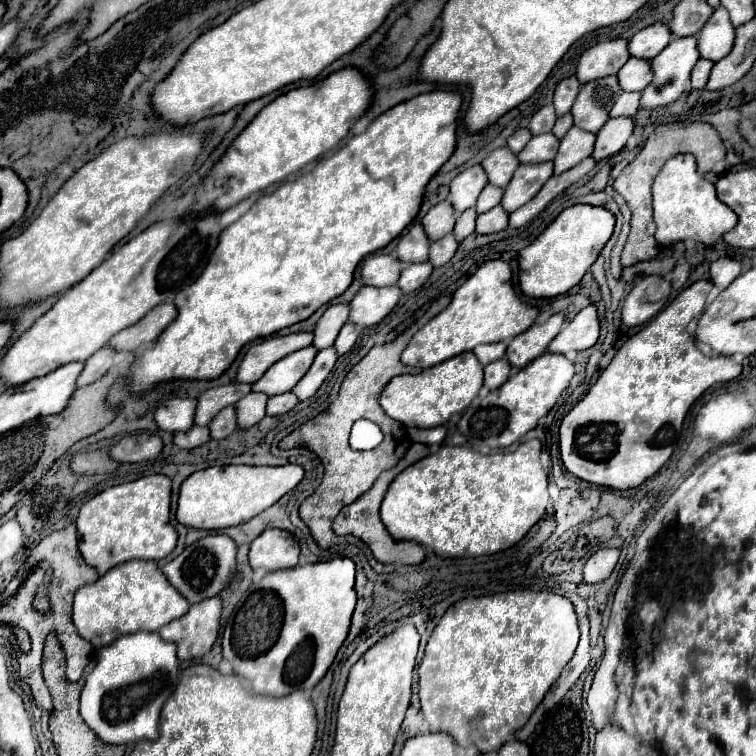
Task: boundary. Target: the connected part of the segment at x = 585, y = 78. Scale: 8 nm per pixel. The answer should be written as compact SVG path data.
M616 38L616 40L600 42L600 44L588 48L580 56L576 76L578 76L580 84L586 84L590 80L616 74L626 64L628 58L630 58L628 40Z

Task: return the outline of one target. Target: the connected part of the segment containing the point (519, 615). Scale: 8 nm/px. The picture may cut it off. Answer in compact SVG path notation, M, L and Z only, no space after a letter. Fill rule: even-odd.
M514 590L458 600L440 618L418 666L422 714L428 720L430 730L446 732L454 736L458 746L476 746L482 754L498 750L508 736L530 720L532 712L572 658L578 646L578 636L580 630L572 602L552 592Z

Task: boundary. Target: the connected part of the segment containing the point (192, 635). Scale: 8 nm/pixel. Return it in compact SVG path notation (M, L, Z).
M214 596L212 600L192 604L182 618L162 626L158 634L162 636L162 640L170 640L178 646L180 660L202 658L210 652L212 644L218 638L220 614L222 600L220 596Z

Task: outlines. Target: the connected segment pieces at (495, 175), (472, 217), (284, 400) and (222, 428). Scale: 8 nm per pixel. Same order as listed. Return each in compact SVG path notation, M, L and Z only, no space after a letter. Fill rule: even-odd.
M496 148L494 152L490 152L490 156L482 162L490 184L506 188L508 180L512 180L514 170L520 166L520 160L514 152L510 152L510 148Z
M470 208L470 210L466 210L466 212L462 212L462 214L458 216L456 226L454 226L454 232L452 232L452 234L454 234L454 238L456 238L458 242L462 242L466 236L470 236L470 234L474 232L476 216L478 216L476 208Z
M286 392L286 394L278 394L278 396L272 396L268 398L268 416L280 416L280 414L286 414L290 412L300 400L296 398L294 392Z
M234 406L220 410L214 416L214 420L208 424L208 428L210 428L210 436L214 440L222 440L222 438L230 436L238 428L238 418L236 418L236 412L234 412Z

